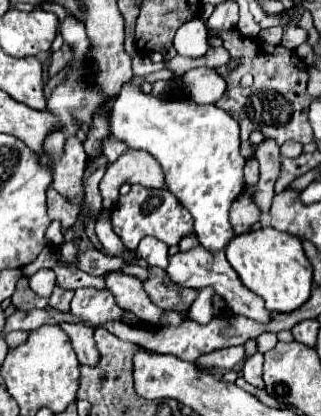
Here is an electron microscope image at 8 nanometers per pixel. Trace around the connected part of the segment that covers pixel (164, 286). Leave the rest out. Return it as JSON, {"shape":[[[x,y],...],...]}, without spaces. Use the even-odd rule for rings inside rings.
{"shape":[[[150,265],[146,269],[148,269],[148,279],[142,283],[144,291],[160,309],[184,311],[194,303],[196,293],[192,289],[184,289],[182,285],[170,281],[164,269],[156,269]]]}

